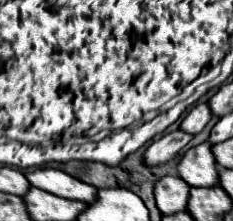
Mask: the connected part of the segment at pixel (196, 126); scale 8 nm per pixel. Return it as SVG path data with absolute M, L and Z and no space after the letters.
M198 103L188 115L186 115L186 119L182 121L182 129L184 131L188 131L188 133L192 133L192 135L196 135L196 133L200 133L204 127L206 127L206 123L212 119L212 109L210 109L210 105L208 103Z

